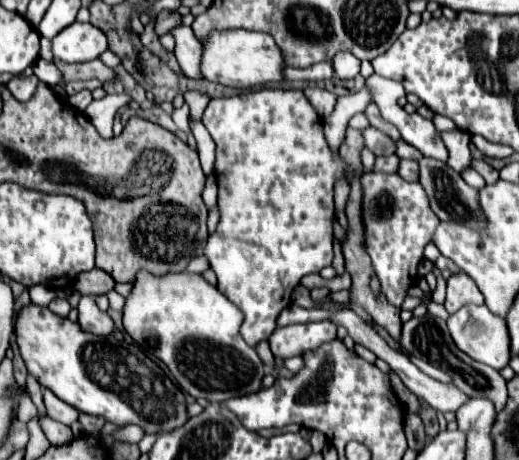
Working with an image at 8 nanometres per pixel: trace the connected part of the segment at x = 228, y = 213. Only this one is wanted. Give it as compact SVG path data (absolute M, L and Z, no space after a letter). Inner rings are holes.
M255 90L249 94L241 96L231 96L231 98L215 98L207 104L205 114L203 114L203 124L209 130L211 138L217 144L217 160L215 160L215 174L217 174L217 184L219 184L219 208L221 208L221 220L217 224L217 230L207 238L205 244L205 256L211 264L211 270L217 274L217 288L245 314L243 326L241 326L241 336L249 346L255 346L261 340L269 340L271 334L277 328L277 316L279 312L291 302L291 292L299 284L299 280L305 274L315 274L325 266L331 266L333 262L333 230L331 230L331 218L333 218L333 182L339 176L347 178L347 166L339 158L339 154L333 154L325 142L323 136L323 122L305 98L301 90Z

